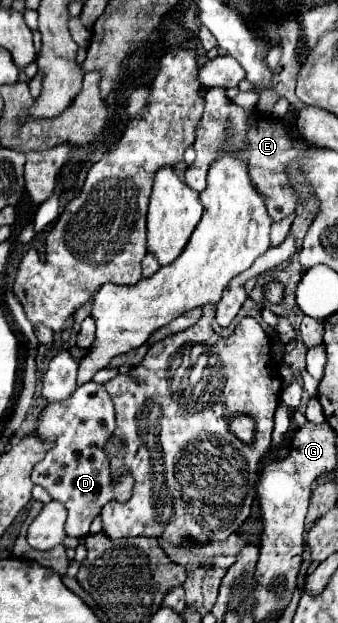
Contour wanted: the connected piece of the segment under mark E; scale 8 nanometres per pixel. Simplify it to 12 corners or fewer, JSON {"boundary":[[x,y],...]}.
{"boundary":[[206,90],[186,170],[202,192],[222,152],[242,154],[270,218],[296,210],[288,124]]}

